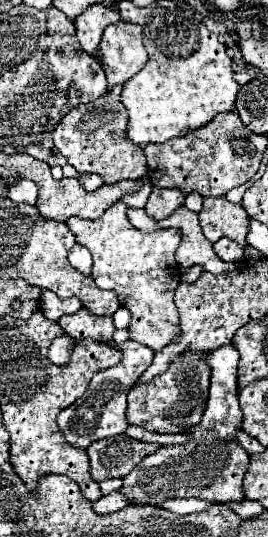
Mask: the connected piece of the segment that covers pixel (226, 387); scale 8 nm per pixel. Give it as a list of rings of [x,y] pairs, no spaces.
[[[233,344],[221,346],[211,352],[207,358],[211,366],[211,388],[209,388],[209,400],[207,408],[203,412],[203,418],[199,424],[189,428],[185,434],[189,434],[189,442],[179,444],[179,446],[161,446],[155,454],[143,458],[129,476],[123,478],[123,488],[121,494],[131,502],[131,504],[155,504],[159,506],[167,498],[201,498],[217,504],[225,502],[241,502],[245,500],[243,494],[243,476],[249,466],[249,454],[235,442],[235,434],[241,430],[241,408],[237,402],[237,364],[239,364],[239,352],[235,350]]]

